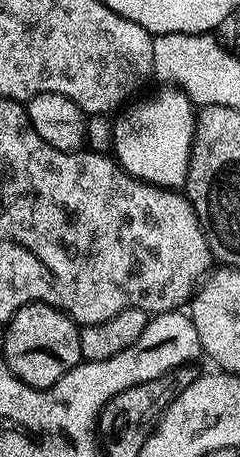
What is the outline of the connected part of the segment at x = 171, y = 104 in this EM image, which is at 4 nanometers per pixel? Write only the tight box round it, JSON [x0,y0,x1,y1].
[112,87,194,190]

